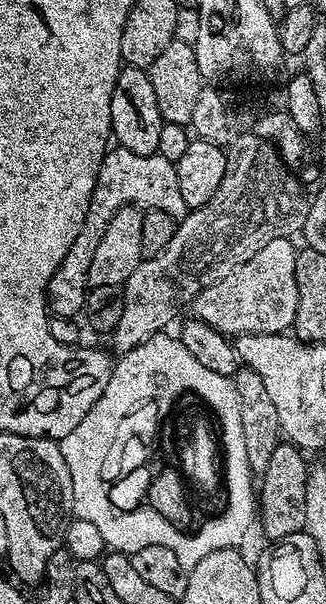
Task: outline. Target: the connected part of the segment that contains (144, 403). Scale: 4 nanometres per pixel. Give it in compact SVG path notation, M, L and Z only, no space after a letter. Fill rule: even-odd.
M170 333L154 335L132 350L119 354L117 358L100 401L96 401L96 405L88 409L84 421L80 421L80 425L76 425L76 429L72 429L72 433L68 433L60 441L64 465L68 465L68 473L72 477L73 514L96 525L110 551L122 551L129 556L136 553L136 549L145 549L147 545L164 545L172 549L172 553L180 557L180 565L187 568L194 567L200 557L216 553L216 549L238 547L241 539L249 533L250 526L253 523L255 526L256 523L256 475L248 465L244 433L240 433L240 397L234 388L233 378L200 365L200 361L196 361L196 357L192 357L192 353L184 349L181 338L174 336L173 339ZM185 387L202 392L221 412L230 453L229 511L225 518L212 524L208 533L203 533L197 539L183 538L171 530L171 526L158 518L158 515L143 511L134 515L118 514L114 507L106 503L106 495L102 495L102 483L98 483L98 467L102 467L102 463L110 463L110 459L118 459L126 439L135 434L138 428L145 427L152 431L155 416L162 415L174 396Z

